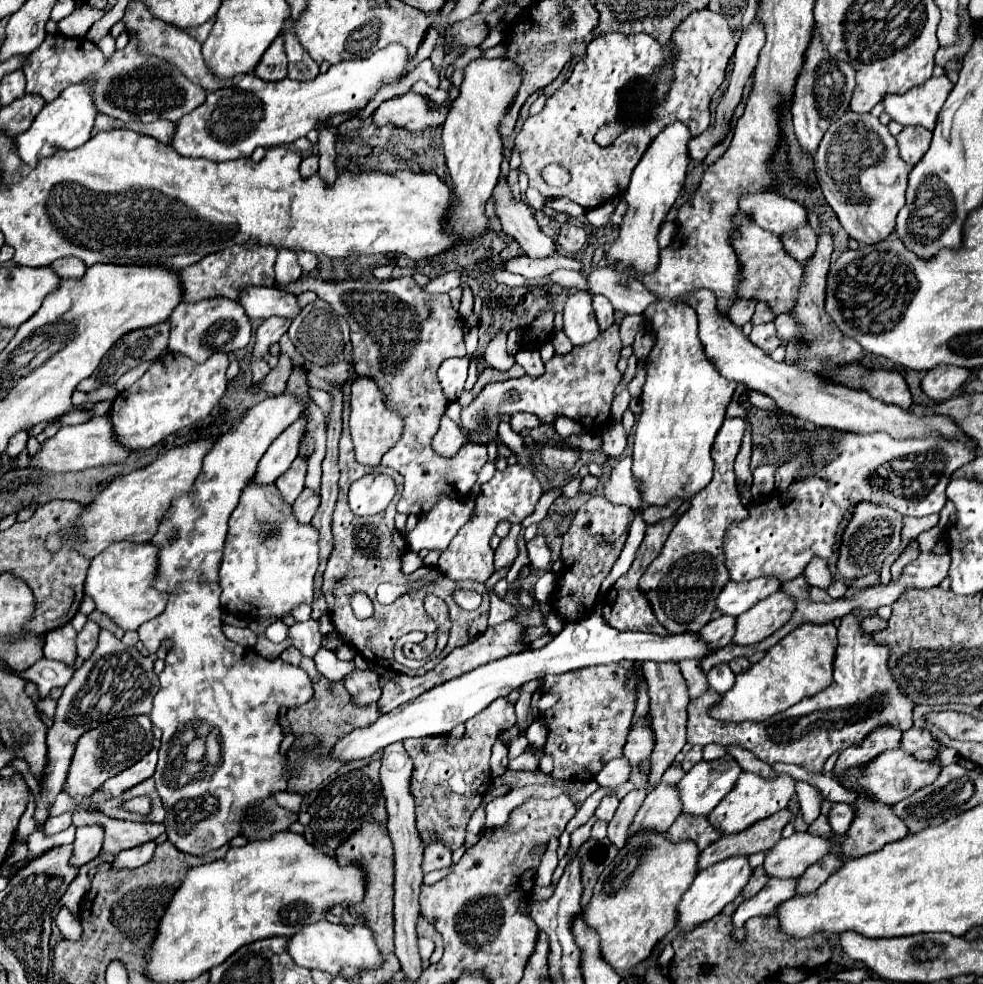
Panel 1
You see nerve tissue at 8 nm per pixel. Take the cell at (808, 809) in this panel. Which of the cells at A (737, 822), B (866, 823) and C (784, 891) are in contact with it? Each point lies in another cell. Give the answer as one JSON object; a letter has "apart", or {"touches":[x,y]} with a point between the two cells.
{"A":{"touches":[794,787]},"B":"apart","C":"apart"}

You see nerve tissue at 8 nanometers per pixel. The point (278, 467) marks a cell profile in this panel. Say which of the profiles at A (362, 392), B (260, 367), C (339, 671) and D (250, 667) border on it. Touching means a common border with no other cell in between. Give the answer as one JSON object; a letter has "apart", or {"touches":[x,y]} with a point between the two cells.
{"A":"apart","B":"apart","C":"apart","D":{"touches":[272,443]}}

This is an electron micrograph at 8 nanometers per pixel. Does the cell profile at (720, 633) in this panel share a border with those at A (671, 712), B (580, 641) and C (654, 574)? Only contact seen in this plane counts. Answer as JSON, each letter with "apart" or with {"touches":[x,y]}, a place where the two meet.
{"A":"apart","B":{"touches":[703,642]},"C":{"touches":[704,625]}}

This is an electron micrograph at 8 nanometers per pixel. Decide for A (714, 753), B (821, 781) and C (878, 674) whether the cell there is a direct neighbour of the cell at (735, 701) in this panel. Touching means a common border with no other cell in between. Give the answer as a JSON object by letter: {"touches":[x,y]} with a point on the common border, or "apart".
{"A":"apart","B":"apart","C":{"touches":[787,708]}}

